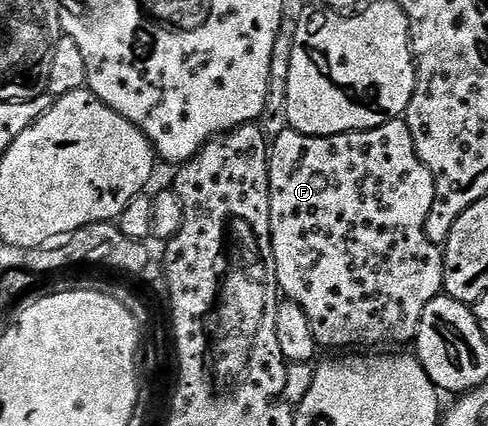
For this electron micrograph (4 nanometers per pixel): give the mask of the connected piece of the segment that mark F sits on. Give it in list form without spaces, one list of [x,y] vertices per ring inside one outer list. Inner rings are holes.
[[[406,118],[390,119],[388,123],[380,127],[374,127],[372,131],[350,131],[340,135],[303,135],[299,131],[288,129],[274,136],[273,142],[269,147],[269,162],[271,164],[269,169],[269,185],[271,186],[271,244],[273,245],[273,257],[275,258],[279,289],[290,302],[301,305],[301,309],[305,309],[305,317],[309,317],[309,329],[313,329],[313,337],[316,344],[320,348],[332,347],[335,350],[332,352],[335,353],[347,353],[352,349],[399,349],[402,348],[399,347],[402,343],[410,344],[419,333],[421,317],[425,317],[425,305],[429,305],[429,301],[433,301],[437,296],[444,294],[444,289],[443,253],[440,244],[429,241],[429,237],[425,233],[425,217],[429,217],[429,209],[433,209],[433,201],[435,200],[435,182],[433,181],[433,173],[429,173],[427,166],[417,158],[417,149],[413,145],[413,133],[409,133],[409,125]]]

